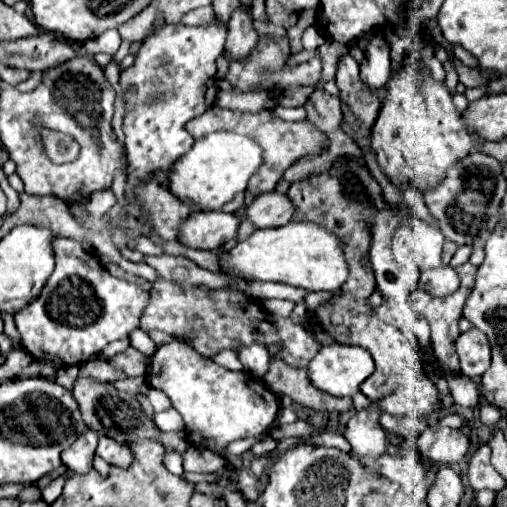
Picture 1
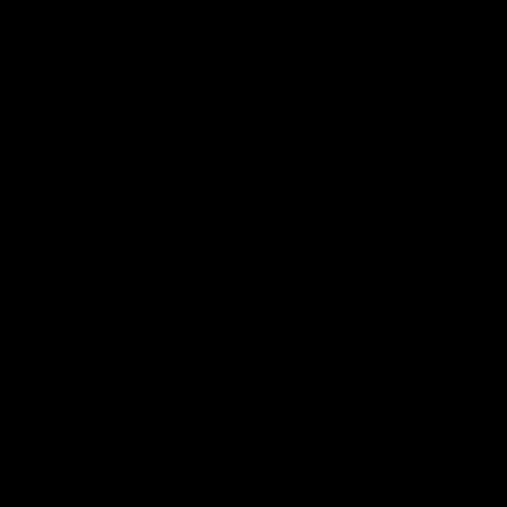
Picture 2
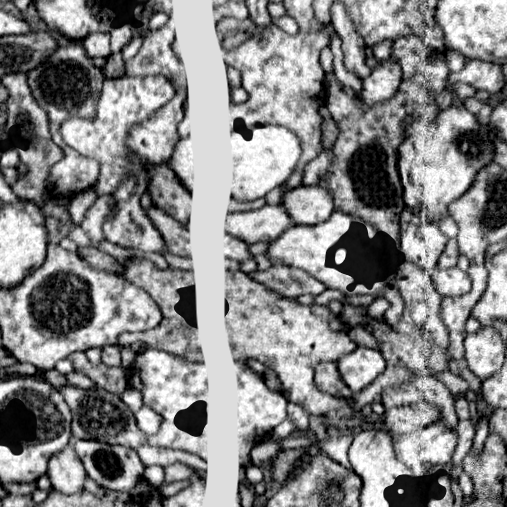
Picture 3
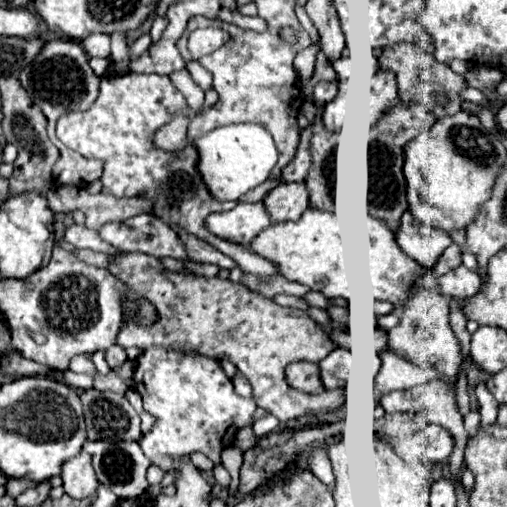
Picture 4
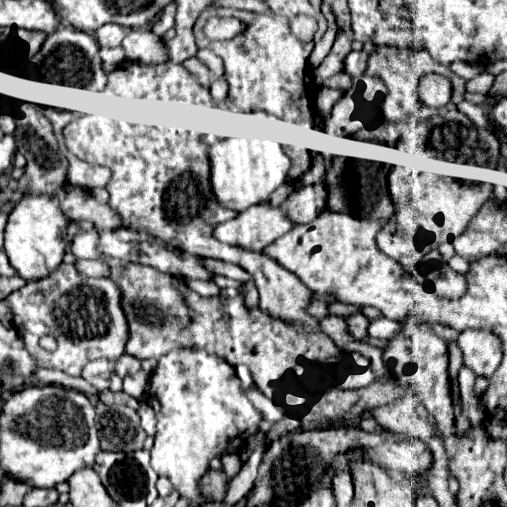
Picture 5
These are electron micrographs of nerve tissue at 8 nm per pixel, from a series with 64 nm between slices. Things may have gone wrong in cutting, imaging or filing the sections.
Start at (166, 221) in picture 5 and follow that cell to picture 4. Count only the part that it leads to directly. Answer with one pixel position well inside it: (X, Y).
(119, 129)

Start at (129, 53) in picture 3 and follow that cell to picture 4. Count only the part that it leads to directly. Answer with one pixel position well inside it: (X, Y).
(143, 42)

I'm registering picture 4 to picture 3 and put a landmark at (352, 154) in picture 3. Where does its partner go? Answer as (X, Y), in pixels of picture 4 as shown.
(324, 155)

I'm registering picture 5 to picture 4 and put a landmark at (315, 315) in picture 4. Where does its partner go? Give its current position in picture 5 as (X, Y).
(323, 321)

